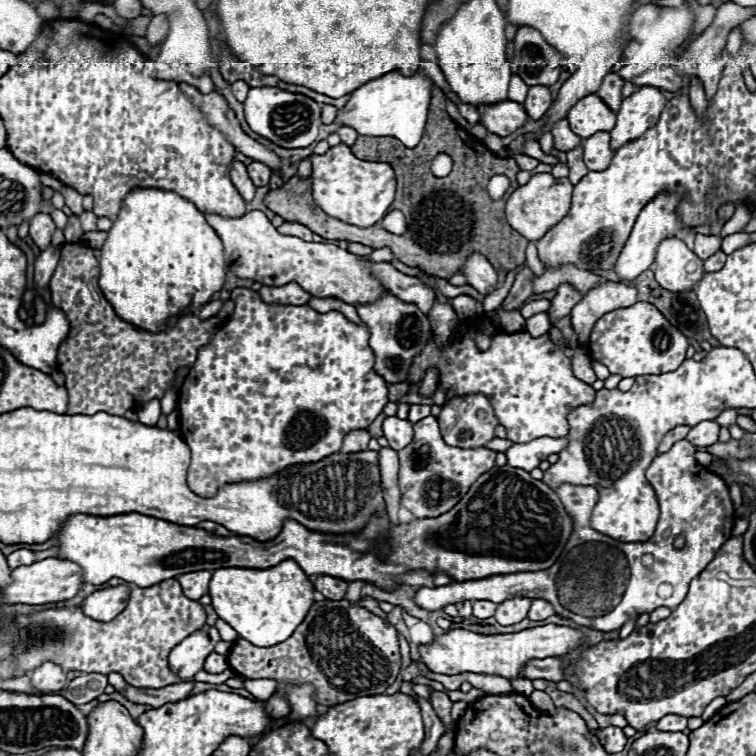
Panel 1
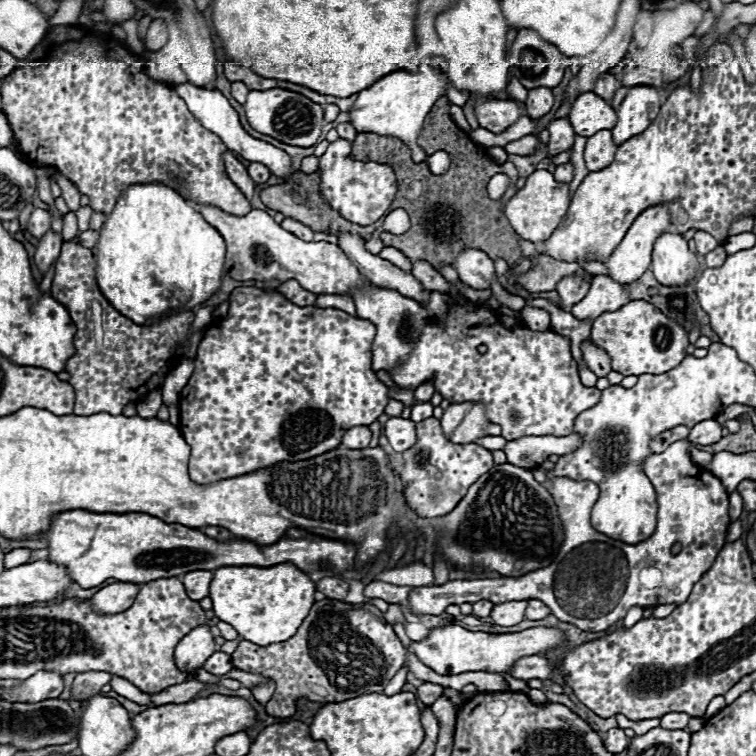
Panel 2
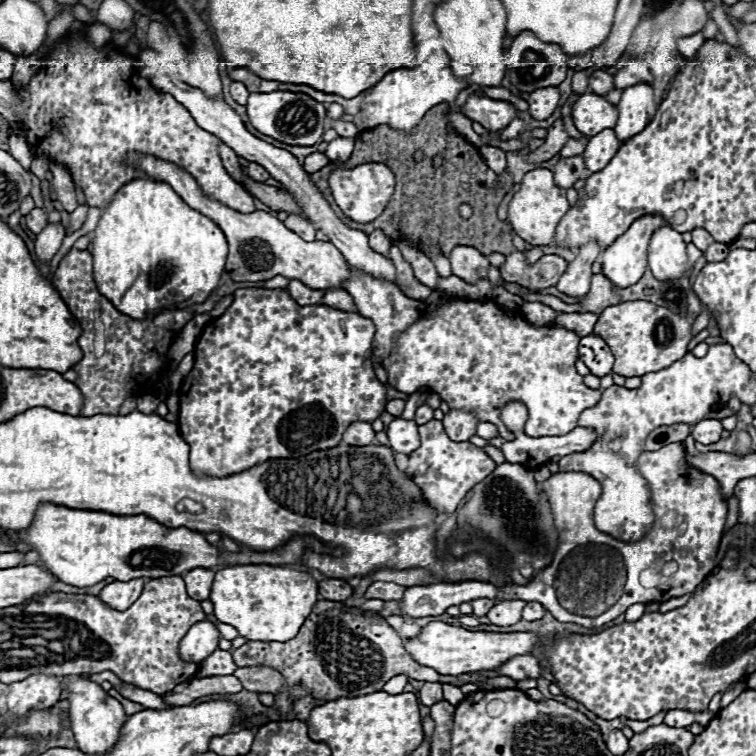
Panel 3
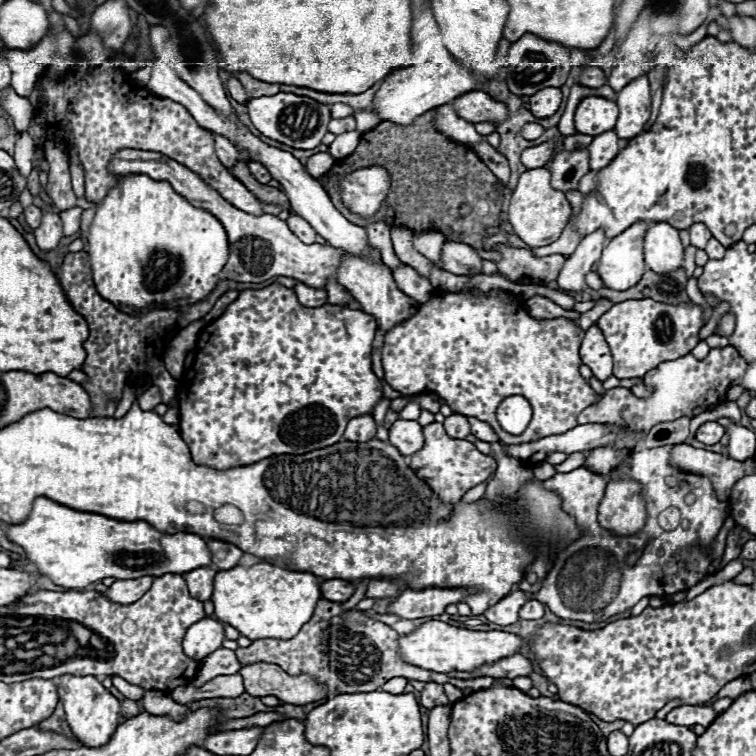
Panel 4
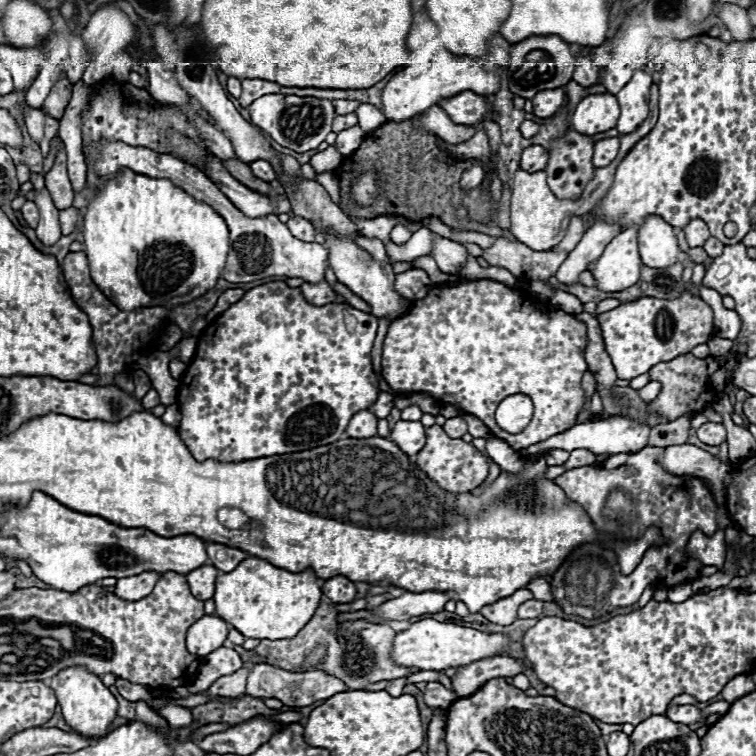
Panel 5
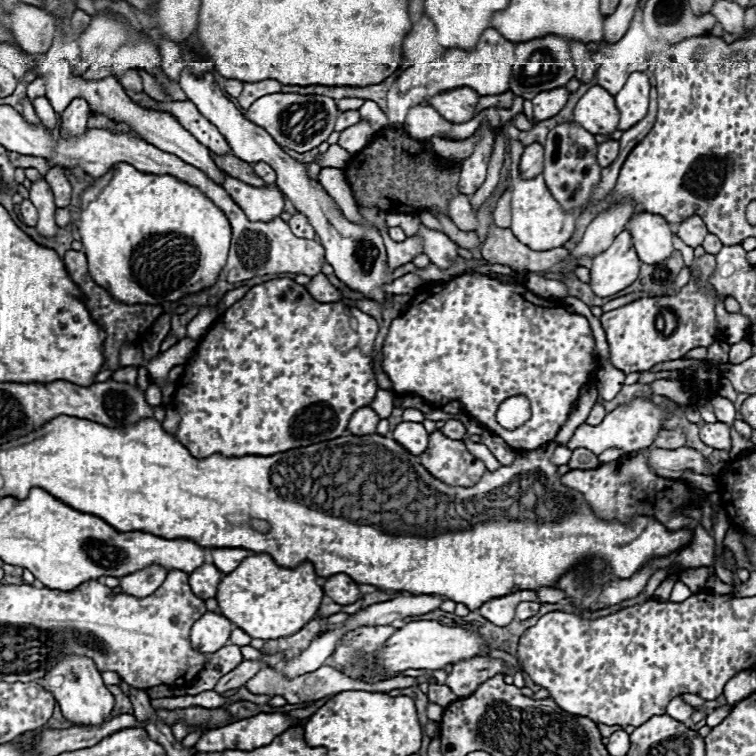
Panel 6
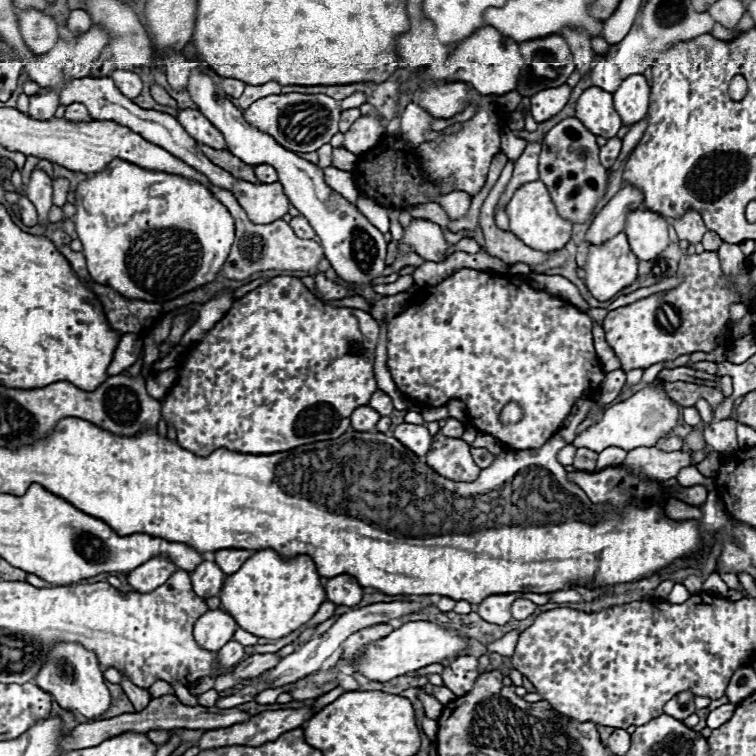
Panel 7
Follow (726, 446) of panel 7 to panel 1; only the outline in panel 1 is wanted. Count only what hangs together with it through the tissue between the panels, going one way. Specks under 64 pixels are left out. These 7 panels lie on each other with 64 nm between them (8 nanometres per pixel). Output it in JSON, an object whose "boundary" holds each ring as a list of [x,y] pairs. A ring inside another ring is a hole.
{"boundary":[[[706,420],[702,424],[692,426],[686,440],[692,442],[694,446],[712,446],[718,442],[718,432],[720,432],[720,426],[714,420]]]}

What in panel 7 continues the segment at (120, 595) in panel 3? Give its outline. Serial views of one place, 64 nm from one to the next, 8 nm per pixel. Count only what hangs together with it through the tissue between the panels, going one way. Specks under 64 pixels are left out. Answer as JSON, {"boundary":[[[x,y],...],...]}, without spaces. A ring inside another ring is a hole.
{"boundary":[[[156,556],[150,558],[148,562],[144,562],[142,566],[138,566],[136,570],[130,572],[128,576],[128,584],[136,590],[136,592],[152,592],[156,588],[160,588],[162,584],[168,582],[168,578],[178,570],[178,566],[166,558],[166,556]]]}

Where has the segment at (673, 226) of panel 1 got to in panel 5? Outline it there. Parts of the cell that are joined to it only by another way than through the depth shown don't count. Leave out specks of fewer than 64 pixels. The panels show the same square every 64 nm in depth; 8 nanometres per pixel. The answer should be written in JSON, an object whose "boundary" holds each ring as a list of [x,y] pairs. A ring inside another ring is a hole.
{"boundary":[[[624,228],[594,264],[594,280],[600,292],[620,292],[640,280],[642,260],[638,256],[636,228]]]}

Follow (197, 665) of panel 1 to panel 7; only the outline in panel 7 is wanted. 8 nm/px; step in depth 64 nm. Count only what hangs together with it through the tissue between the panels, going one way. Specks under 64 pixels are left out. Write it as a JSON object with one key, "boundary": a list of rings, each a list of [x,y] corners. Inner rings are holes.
{"boundary":[[[216,608],[198,618],[198,622],[194,624],[194,638],[202,648],[216,652],[218,648],[222,648],[222,644],[234,638],[236,628],[236,620],[222,608]]]}

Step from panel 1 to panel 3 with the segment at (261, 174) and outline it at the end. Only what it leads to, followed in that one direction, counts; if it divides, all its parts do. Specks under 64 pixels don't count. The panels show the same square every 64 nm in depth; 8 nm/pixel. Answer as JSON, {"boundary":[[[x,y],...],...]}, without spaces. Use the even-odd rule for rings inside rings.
{"boundary":[[[250,162],[248,168],[246,168],[246,172],[248,172],[248,176],[250,176],[252,180],[258,180],[258,182],[266,182],[266,180],[270,178],[270,174],[268,174],[262,166],[258,166],[256,162]]]}

